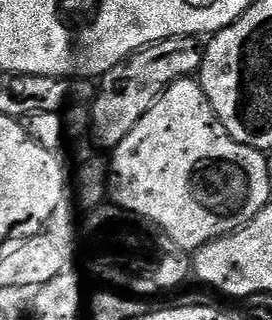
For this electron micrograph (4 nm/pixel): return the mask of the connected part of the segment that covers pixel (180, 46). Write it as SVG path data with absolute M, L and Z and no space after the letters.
M195 36L185 38L166 38L160 42L154 42L151 46L145 47L144 50L138 50L135 54L129 55L124 62L118 62L107 74L102 75L101 81L97 86L97 93L90 103L91 112L91 134L103 146L114 148L133 132L137 120L153 108L153 104L163 95L165 88L169 88L172 82L178 78L189 78L199 73L199 65L203 63L204 47L199 46L200 39Z

